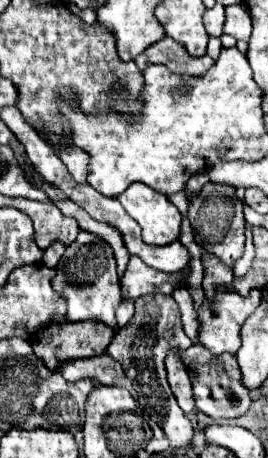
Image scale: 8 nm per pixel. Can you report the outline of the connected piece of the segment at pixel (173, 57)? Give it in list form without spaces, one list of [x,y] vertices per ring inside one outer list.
[[[169,36],[161,38],[157,44],[149,46],[143,54],[137,56],[135,64],[143,70],[147,64],[164,64],[169,70],[178,74],[201,76],[205,74],[215,62],[209,56],[193,58],[185,52],[179,42],[173,42]]]

